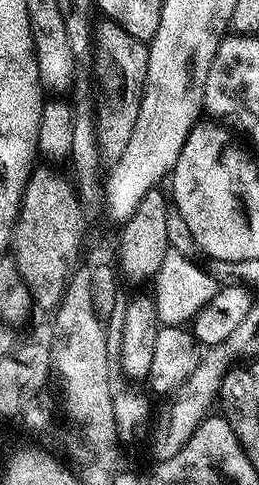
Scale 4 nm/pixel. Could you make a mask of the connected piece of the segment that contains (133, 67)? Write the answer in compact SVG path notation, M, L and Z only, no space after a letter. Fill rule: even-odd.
M104 22L99 25L96 40L94 66L98 72L98 92L104 95L104 101L98 104L98 140L100 158L104 162L114 162L126 154L126 146L134 134L138 122L138 110L146 82L148 65L148 44L135 40L126 34L117 24Z

